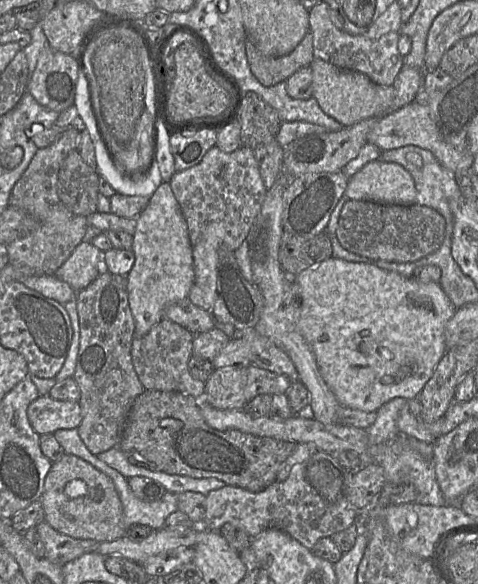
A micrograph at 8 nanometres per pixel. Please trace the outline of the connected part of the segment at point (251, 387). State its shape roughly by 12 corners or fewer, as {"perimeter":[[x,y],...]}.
{"perimeter":[[253,364],[246,370],[247,402],[261,394],[284,394],[294,379]]}

